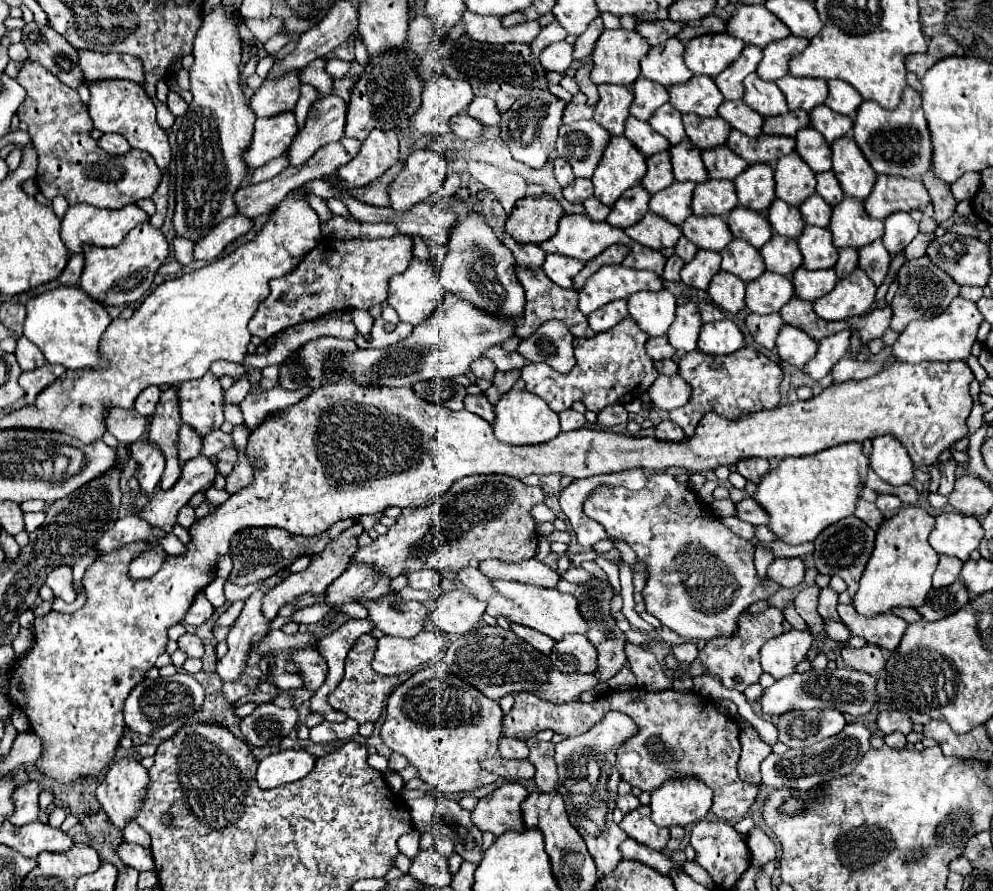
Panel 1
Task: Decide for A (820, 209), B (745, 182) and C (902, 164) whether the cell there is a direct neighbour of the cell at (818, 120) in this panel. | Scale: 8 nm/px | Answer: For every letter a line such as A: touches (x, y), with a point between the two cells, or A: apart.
A: apart
B: apart
C: touches (852, 125)

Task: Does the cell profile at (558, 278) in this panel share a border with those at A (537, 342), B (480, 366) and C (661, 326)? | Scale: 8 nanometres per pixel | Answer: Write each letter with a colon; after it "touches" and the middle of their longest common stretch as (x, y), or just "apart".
A: apart
B: apart
C: apart

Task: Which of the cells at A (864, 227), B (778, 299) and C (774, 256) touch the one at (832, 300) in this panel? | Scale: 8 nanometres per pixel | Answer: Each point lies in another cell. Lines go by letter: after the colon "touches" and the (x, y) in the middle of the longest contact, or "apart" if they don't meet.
A: apart
B: apart
C: apart

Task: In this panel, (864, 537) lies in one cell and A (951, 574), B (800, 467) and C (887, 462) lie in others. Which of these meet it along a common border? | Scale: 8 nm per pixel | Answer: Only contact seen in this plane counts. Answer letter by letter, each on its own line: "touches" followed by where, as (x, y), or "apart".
A: apart
B: touches (832, 525)
C: apart

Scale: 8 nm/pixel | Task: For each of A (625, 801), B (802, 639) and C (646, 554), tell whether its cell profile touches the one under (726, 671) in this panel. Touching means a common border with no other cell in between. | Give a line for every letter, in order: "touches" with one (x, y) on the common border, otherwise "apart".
A: apart
B: touches (760, 649)
C: touches (729, 635)

